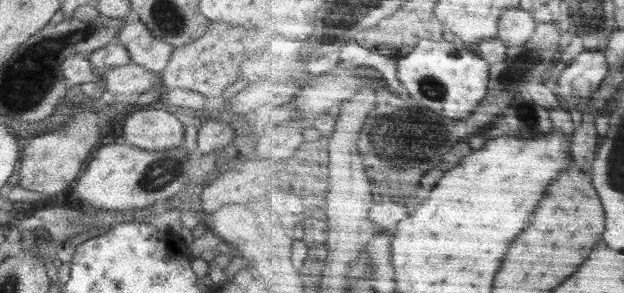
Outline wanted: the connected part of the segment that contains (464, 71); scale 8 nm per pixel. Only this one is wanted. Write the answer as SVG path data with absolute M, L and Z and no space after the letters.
M423 40L405 58L398 62L398 77L403 84L403 90L409 90L411 94L405 94L411 98L415 96L421 106L433 108L442 116L451 118L469 118L475 114L479 104L485 100L489 92L489 76L491 66L485 58L481 58L475 52L465 52L459 41L447 42L447 40Z

